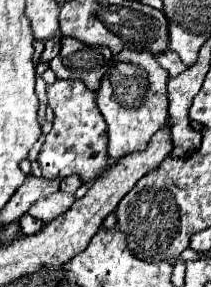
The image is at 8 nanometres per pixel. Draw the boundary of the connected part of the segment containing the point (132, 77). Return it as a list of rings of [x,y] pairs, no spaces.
[[[123,49],[113,53],[111,65],[97,89],[97,105],[109,125],[109,157],[121,159],[131,151],[143,151],[151,135],[165,127],[167,113],[167,79],[169,73],[155,61],[151,51]]]

